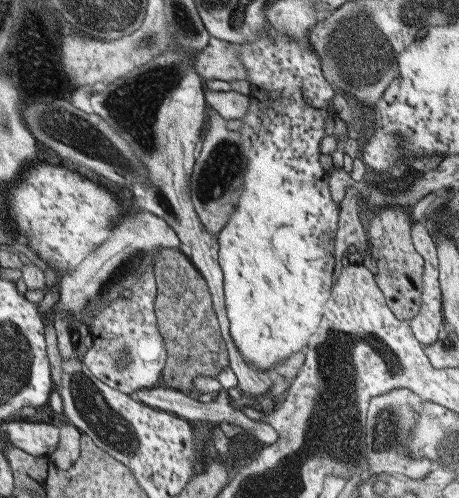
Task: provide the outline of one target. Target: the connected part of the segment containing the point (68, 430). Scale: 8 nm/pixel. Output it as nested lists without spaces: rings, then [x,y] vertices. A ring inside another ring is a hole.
[[[59,424],[59,443],[56,450],[48,458],[56,464],[56,468],[71,468],[79,458],[81,451],[80,439],[83,433],[72,424]]]

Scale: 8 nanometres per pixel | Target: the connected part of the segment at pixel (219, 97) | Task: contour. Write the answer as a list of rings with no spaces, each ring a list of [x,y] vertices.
[[[207,90],[207,101],[215,112],[224,120],[237,120],[246,117],[250,108],[248,95],[237,91]]]

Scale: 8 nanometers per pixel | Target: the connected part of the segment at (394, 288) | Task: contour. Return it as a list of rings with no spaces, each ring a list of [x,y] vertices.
[[[398,206],[382,208],[376,211],[375,216],[370,220],[367,242],[371,246],[373,258],[377,261],[378,274],[382,281],[381,286],[385,288],[383,291],[388,304],[398,317],[411,325],[418,340],[431,345],[439,340],[440,326],[442,326],[443,289],[439,281],[440,272],[436,244],[424,226],[424,221],[415,224],[415,244],[412,244],[413,238],[410,238],[410,228],[413,226],[408,214]]]

